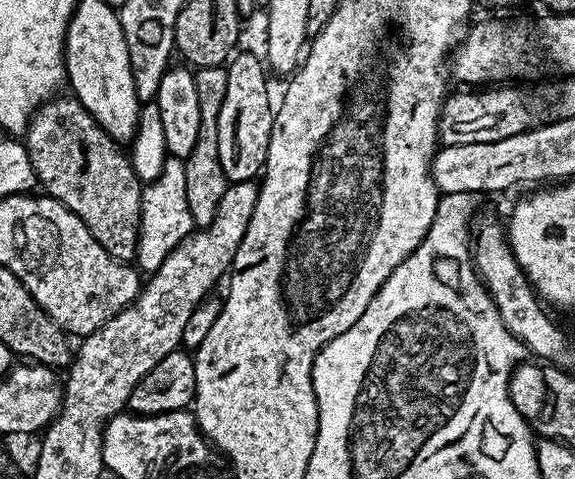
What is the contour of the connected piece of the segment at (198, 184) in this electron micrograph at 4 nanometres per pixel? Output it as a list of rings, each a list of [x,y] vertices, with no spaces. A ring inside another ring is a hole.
[[[201,66],[195,71],[194,88],[198,88],[198,140],[194,152],[183,159],[186,174],[186,205],[196,228],[208,226],[218,212],[218,203],[230,185],[226,172],[222,172],[222,160],[218,160],[218,112],[222,112],[222,100],[226,100],[227,69],[224,66]]]

